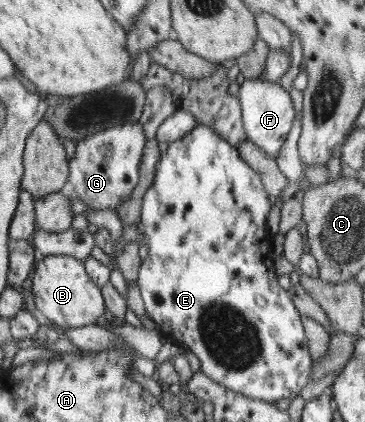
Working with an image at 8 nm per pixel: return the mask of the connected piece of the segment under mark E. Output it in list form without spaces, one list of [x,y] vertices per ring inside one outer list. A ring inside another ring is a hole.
[[[196,124],[196,128],[192,128],[192,132],[169,143],[167,151],[161,154],[156,166],[154,182],[147,194],[144,195],[140,227],[143,238],[146,238],[146,244],[148,244],[148,255],[140,263],[137,284],[147,309],[147,316],[155,322],[157,329],[169,340],[196,354],[202,367],[201,372],[205,376],[222,387],[226,387],[228,391],[275,405],[278,400],[299,397],[302,389],[311,382],[313,360],[309,351],[308,339],[304,334],[301,314],[294,306],[294,301],[287,290],[278,285],[278,277],[269,278],[269,276],[274,276],[274,268],[266,266],[266,262],[263,261],[266,253],[272,250],[272,237],[267,231],[267,218],[271,208],[268,192],[264,190],[260,176],[242,159],[238,148],[224,140],[212,128],[204,124]]]

